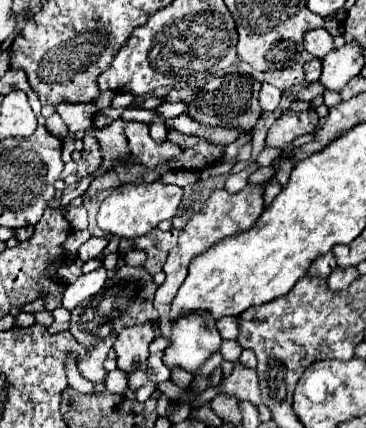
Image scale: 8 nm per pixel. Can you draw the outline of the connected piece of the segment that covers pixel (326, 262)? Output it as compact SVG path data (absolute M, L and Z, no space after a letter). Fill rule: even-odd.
M324 254L324 256L318 256L310 270L308 270L308 276L316 276L316 278L328 278L330 272L336 268L336 260L334 260L334 254Z

